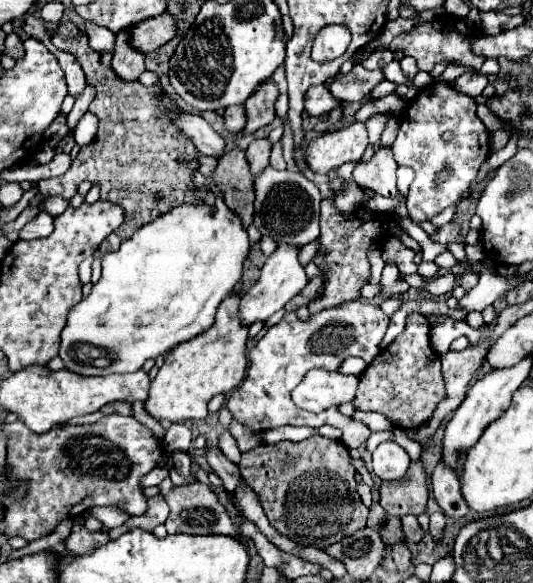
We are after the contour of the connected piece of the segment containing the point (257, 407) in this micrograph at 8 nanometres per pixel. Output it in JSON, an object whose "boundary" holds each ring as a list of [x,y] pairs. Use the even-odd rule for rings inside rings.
{"boundary":[[[361,299],[319,311],[317,315],[309,315],[309,319],[305,321],[301,321],[297,313],[285,313],[285,317],[277,325],[269,327],[267,335],[261,337],[257,345],[249,351],[247,377],[231,393],[227,409],[239,423],[257,433],[281,425],[307,425],[307,427],[333,425],[343,431],[343,443],[349,449],[359,449],[371,435],[371,431],[363,427],[363,423],[341,415],[337,407],[331,407],[329,411],[323,411],[319,415],[303,411],[293,403],[291,391],[313,367],[337,371],[341,361],[345,361],[351,355],[371,363],[371,359],[379,353],[379,347],[375,345],[381,343],[387,325],[389,317],[377,305],[367,307],[367,303]]]}

